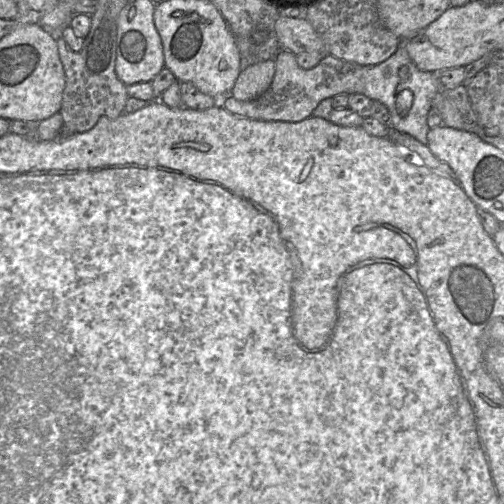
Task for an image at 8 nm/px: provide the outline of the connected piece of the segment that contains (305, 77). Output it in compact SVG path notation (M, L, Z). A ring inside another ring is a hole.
M281 49L275 57L275 74L270 87L259 97L250 101L239 101L231 94L220 99L228 112L245 118L263 121L299 122L310 116L318 104L339 94L355 94L356 84L362 80L364 66L325 54L311 69L301 68L296 55Z

